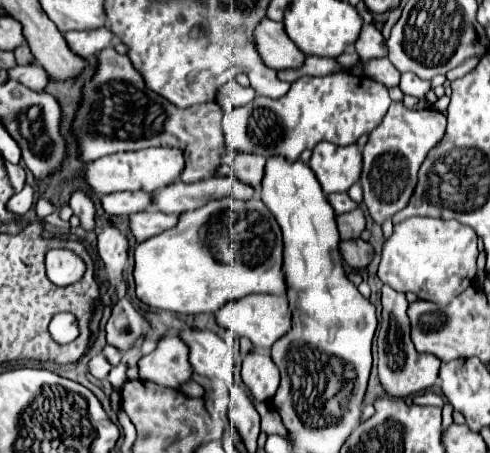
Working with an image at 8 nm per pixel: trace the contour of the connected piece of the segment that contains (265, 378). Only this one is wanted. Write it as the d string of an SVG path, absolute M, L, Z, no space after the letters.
M251 352L243 360L241 368L243 384L249 388L251 396L259 402L269 402L279 386L279 370L271 362L271 356Z

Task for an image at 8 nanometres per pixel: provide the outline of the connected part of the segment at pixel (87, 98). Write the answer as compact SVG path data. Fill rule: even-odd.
M107 48L101 50L95 58L97 68L83 86L81 102L71 126L81 162L91 162L111 152L143 150L149 148L149 144L157 144L183 150L185 168L179 176L183 182L197 182L199 178L207 178L217 166L221 166L223 110L215 102L177 108L165 98L151 94L151 90L143 86L143 78L135 74L135 68L125 54L117 54L113 48Z

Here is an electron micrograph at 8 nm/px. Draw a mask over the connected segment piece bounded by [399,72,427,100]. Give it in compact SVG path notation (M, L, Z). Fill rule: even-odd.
M409 72L401 74L401 84L399 84L399 88L401 88L405 94L411 94L411 96L415 96L415 98L425 100L425 94L427 94L427 92L425 92L425 80L413 76L413 82L409 84Z

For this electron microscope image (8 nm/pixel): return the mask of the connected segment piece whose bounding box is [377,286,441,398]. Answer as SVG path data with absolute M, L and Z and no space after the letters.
M383 286L383 322L377 334L377 352L379 352L379 380L383 390L393 398L405 398L417 392L431 388L439 376L439 358L431 354L419 354L409 336L407 322L407 300L405 294L393 290L391 286Z

